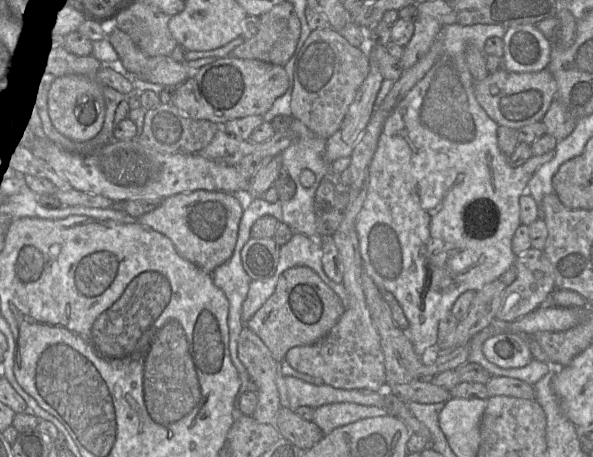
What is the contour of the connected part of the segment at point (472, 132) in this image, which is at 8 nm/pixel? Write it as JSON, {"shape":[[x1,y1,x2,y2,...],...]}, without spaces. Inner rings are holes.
{"shape":[[456,23,442,26,439,34,442,41,441,55,386,119,369,167,367,196,356,220,363,271,373,280,379,290,389,291,398,301,409,322,407,334,413,343,415,353,420,357,427,348,437,343,439,322,451,312,458,297,466,291,479,291,486,284,499,279,503,273,512,267,516,259,512,250,512,238,521,225,519,199,526,192,527,184,532,175,525,172,522,166,511,167,508,157,500,150,497,137,499,125,487,115,478,103,474,93,475,81,465,59,468,48,474,47,481,51,485,50,487,39,490,37,503,38,506,30,503,26,489,24,463,26]]}

